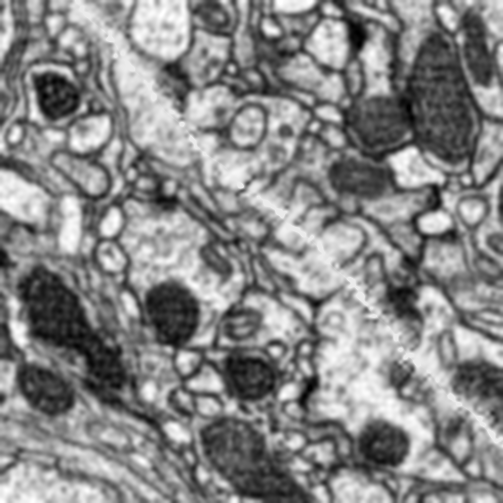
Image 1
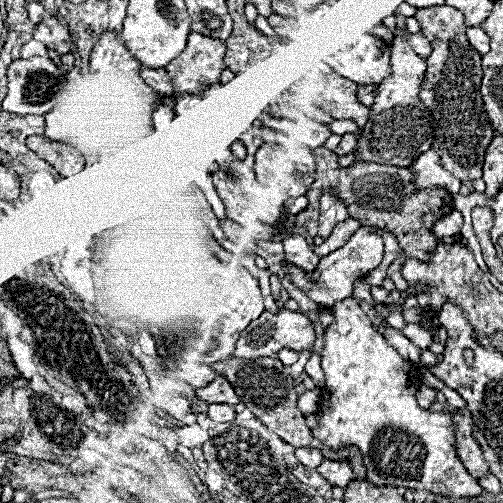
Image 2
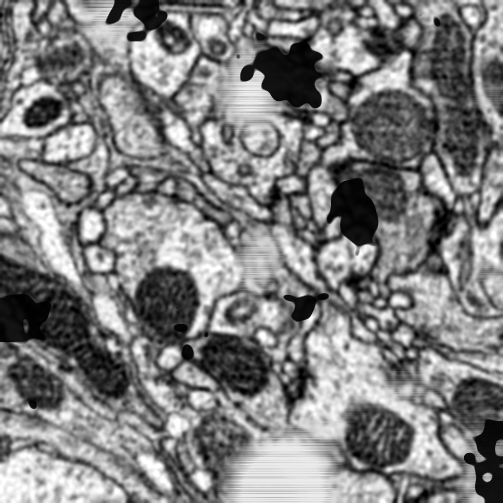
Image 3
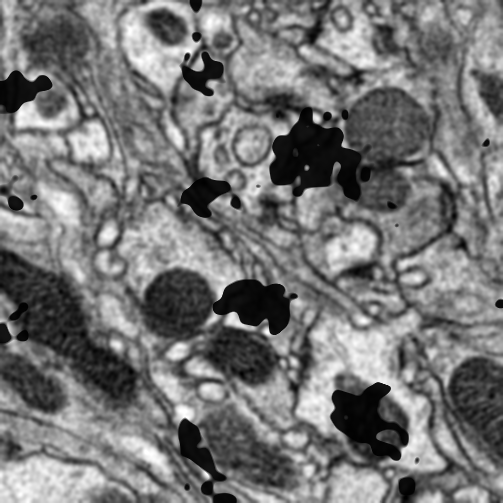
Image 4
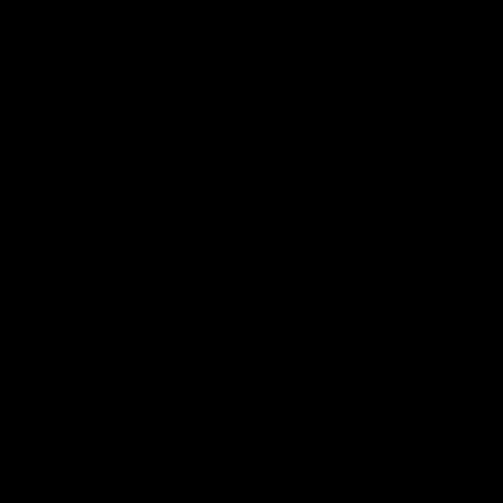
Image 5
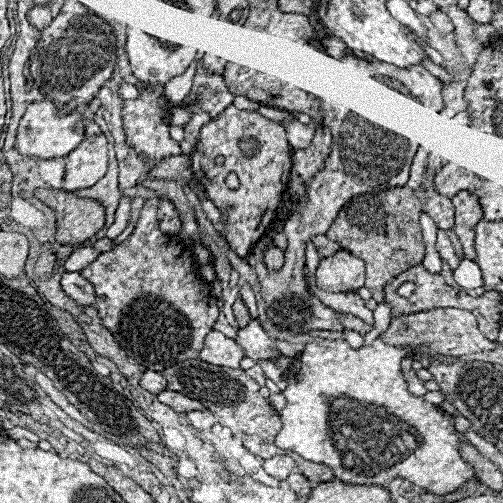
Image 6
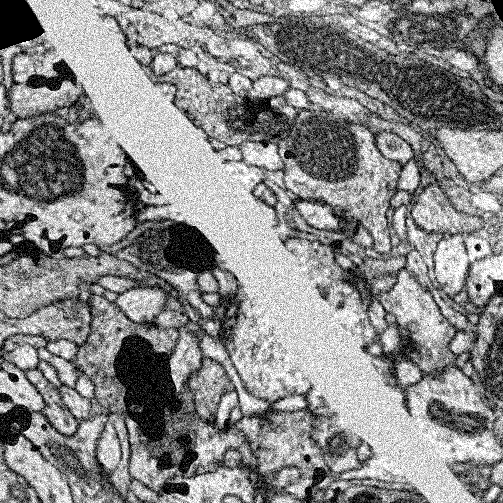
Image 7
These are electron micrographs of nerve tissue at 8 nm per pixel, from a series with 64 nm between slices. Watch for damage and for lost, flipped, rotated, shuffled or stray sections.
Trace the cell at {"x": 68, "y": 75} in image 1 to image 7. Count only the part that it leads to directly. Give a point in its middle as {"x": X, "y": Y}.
{"x": 495, "y": 272}

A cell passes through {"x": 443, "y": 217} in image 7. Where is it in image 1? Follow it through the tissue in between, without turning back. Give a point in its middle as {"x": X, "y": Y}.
{"x": 91, "y": 178}

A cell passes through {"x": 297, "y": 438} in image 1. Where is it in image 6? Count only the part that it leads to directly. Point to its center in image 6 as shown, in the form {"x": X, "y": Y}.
{"x": 279, "y": 468}

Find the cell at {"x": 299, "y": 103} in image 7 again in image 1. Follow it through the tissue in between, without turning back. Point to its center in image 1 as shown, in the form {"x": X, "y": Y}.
{"x": 187, "y": 361}

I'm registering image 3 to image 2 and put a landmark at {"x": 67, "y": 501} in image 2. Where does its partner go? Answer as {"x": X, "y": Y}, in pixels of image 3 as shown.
{"x": 41, "y": 455}

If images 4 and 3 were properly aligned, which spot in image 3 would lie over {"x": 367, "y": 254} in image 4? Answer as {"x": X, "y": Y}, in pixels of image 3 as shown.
{"x": 368, "y": 265}

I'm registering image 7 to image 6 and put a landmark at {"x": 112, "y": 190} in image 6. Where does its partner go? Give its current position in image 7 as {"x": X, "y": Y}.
{"x": 420, "y": 249}

